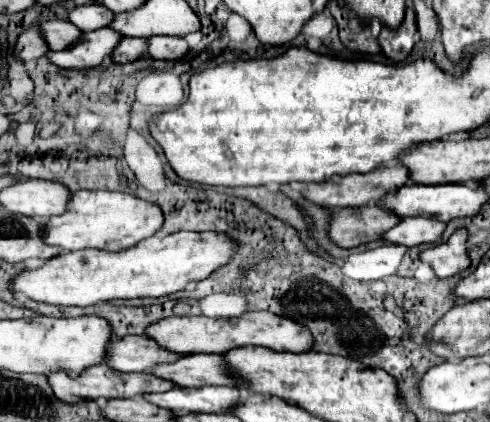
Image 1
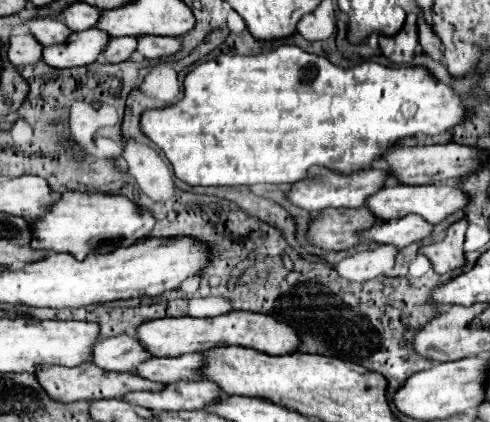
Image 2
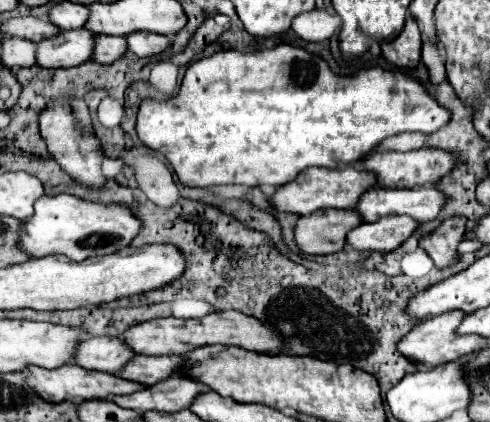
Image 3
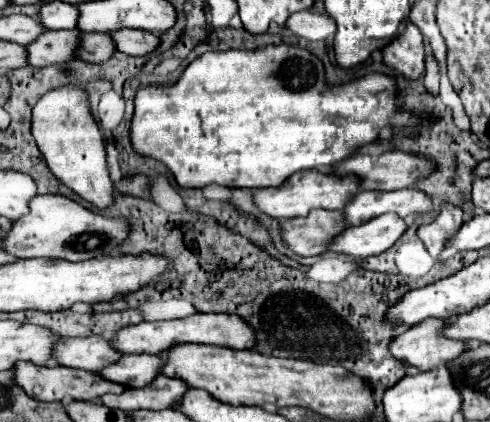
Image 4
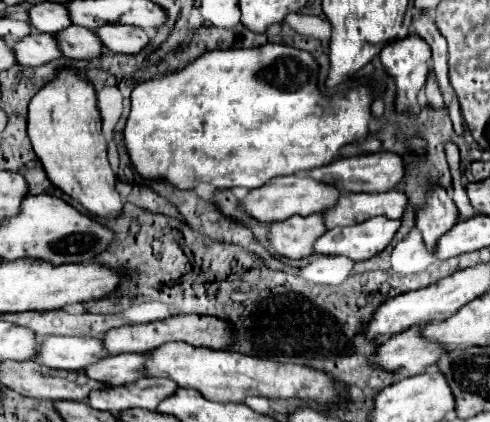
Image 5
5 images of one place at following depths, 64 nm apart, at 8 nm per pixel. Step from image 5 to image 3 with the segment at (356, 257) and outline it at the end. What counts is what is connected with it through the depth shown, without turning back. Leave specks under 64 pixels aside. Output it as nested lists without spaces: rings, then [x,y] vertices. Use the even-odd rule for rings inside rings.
[[[386,216],[386,218],[372,222],[372,224],[360,224],[360,226],[352,228],[346,234],[346,242],[348,242],[348,246],[352,246],[358,252],[392,252],[404,240],[410,238],[410,234],[414,232],[416,226],[418,226],[418,222],[412,220],[410,216]]]

